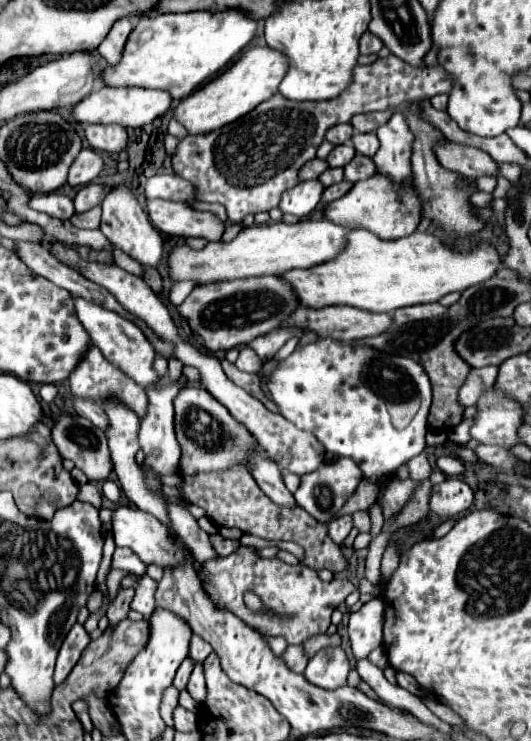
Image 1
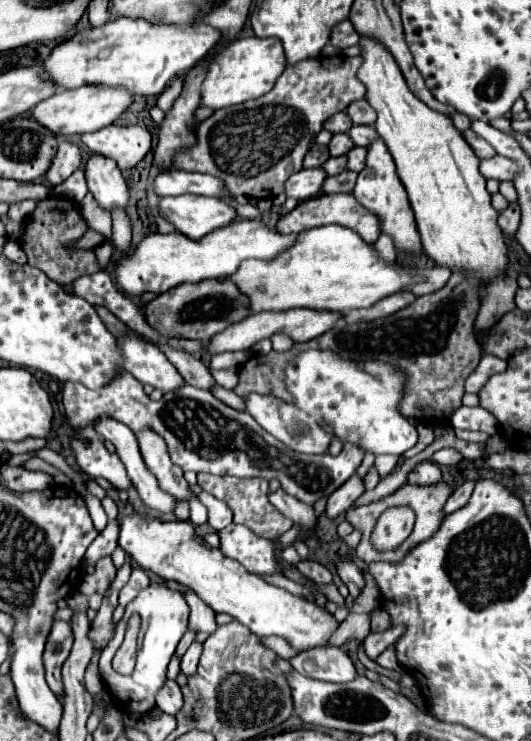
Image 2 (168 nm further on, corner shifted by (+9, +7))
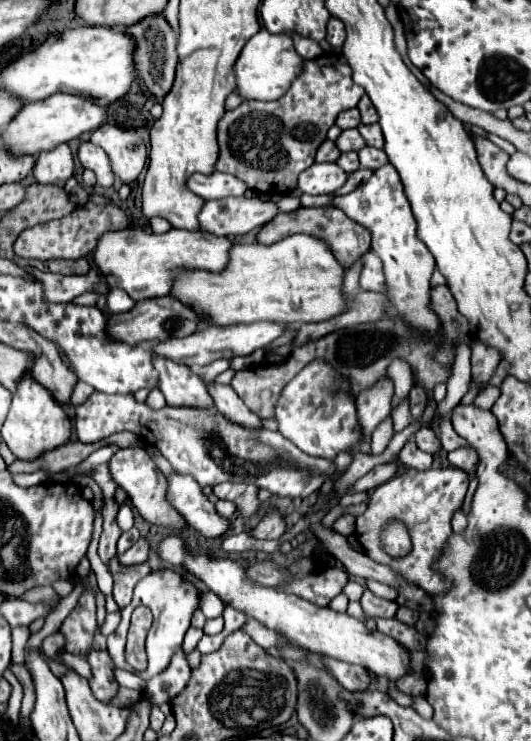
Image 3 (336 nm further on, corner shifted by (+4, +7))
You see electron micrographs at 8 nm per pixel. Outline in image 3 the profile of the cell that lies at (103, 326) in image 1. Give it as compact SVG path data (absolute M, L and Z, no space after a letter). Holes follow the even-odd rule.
M153 355L151 361L157 371L157 387L165 395L167 405L213 407L207 395L207 387L203 387L201 377L193 373L189 367L161 355Z

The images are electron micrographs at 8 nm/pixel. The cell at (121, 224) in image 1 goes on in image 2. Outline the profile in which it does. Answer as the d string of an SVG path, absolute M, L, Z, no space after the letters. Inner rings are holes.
M90 155L90 159L84 163L84 173L88 191L104 209L112 209L112 205L126 209L128 187L118 165L112 159L104 155Z

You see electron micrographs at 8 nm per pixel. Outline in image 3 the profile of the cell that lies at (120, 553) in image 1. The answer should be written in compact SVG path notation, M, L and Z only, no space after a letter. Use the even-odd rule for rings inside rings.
M127 503L121 505L121 509L117 513L117 525L119 525L121 531L129 531L133 527L133 511Z

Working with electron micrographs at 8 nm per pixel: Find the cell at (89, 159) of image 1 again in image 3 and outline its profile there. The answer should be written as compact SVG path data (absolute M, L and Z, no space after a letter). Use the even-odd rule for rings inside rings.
M67 143L57 145L51 151L43 151L37 155L33 177L37 183L51 183L65 187L67 179L73 177L75 171L75 157Z

